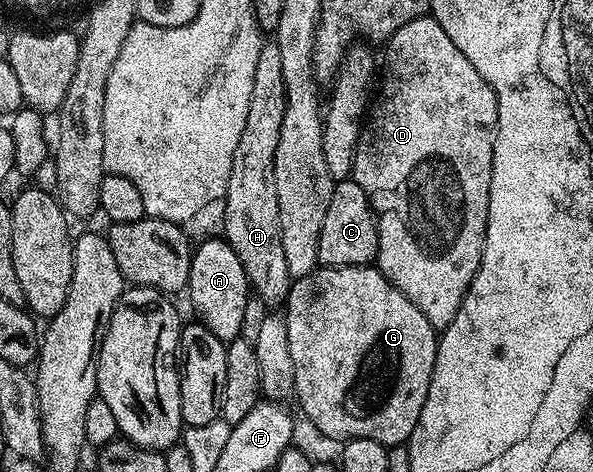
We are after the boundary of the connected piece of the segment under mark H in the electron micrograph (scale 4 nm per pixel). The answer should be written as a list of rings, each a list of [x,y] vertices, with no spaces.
[[[270,39],[263,44],[260,59],[256,59],[256,76],[252,78],[252,100],[248,102],[248,123],[244,123],[240,143],[236,143],[236,155],[232,159],[232,171],[224,198],[224,206],[226,205],[224,239],[232,247],[232,251],[240,255],[240,263],[244,263],[246,278],[249,279],[253,292],[270,307],[278,307],[285,302],[292,284],[288,262],[284,260],[284,243],[280,239],[280,207],[276,203],[276,175],[274,174],[276,143],[280,143],[280,123],[284,123],[285,110],[286,84],[284,67],[280,59],[280,47],[277,40]]]

